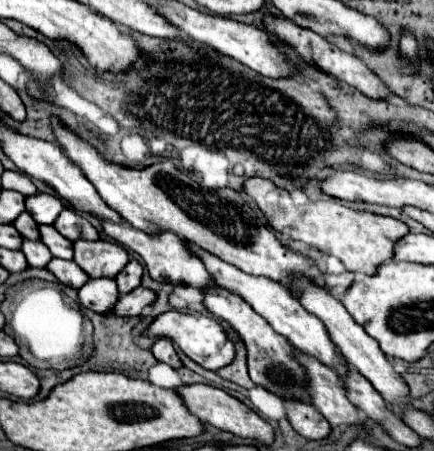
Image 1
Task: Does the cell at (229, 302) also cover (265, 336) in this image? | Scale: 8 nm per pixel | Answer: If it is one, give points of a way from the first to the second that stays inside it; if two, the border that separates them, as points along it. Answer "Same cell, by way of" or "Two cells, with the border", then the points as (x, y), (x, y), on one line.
Same cell, by way of (241, 325)

